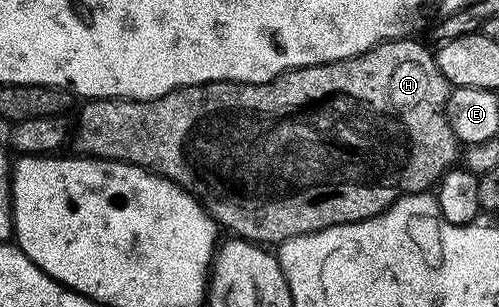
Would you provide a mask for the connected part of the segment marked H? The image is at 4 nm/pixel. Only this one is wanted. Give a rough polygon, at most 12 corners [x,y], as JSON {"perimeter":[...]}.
{"perimeter":[[417,38],[89,100],[78,153],[262,246],[459,160]]}

